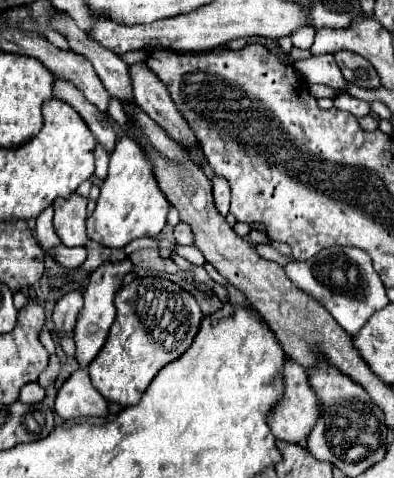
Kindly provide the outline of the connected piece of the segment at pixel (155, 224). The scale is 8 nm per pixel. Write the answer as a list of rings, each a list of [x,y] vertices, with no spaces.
[[[121,136],[111,152],[109,176],[101,186],[95,212],[87,218],[87,236],[107,248],[123,248],[127,242],[141,236],[157,236],[167,224],[171,202],[159,190],[153,174],[153,162],[149,162],[141,144],[129,136]]]

